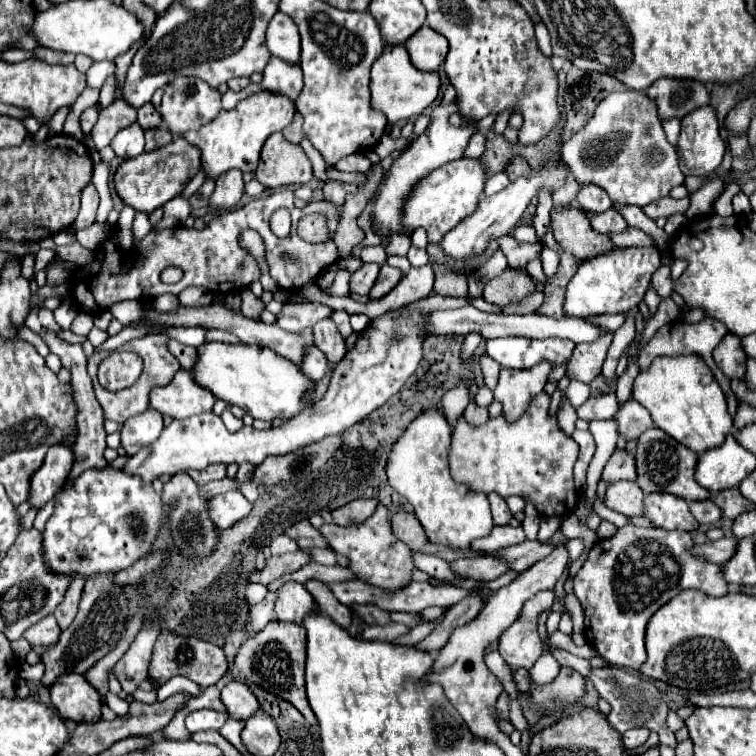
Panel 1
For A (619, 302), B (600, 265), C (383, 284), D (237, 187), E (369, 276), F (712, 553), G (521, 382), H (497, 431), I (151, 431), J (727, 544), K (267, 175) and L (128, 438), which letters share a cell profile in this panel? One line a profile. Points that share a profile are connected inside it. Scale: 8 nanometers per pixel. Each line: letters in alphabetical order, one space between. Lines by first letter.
A B
C
D
E
F J
G
H
I L
K

